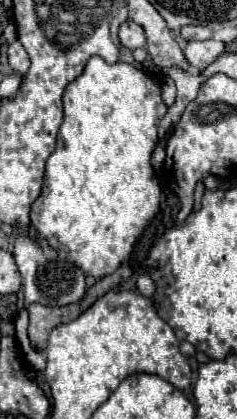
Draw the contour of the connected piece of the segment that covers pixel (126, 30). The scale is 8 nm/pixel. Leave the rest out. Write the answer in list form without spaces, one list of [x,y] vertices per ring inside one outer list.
[[[127,20],[121,24],[119,28],[119,40],[123,46],[127,46],[129,50],[135,50],[135,48],[143,48],[147,44],[147,38],[145,38],[145,30],[135,24],[133,20]]]

